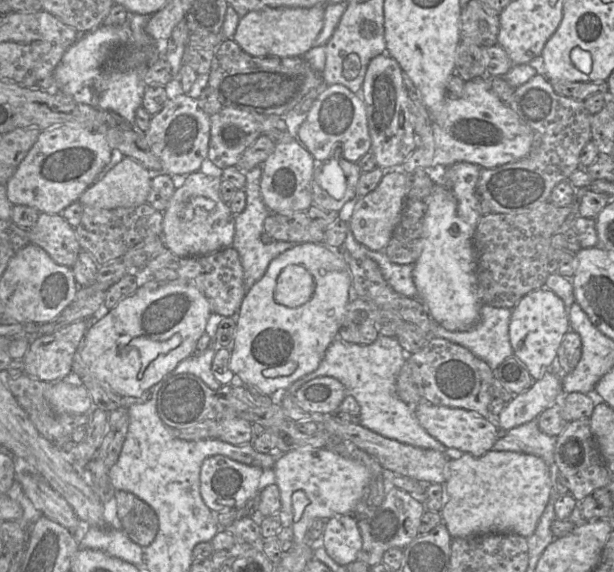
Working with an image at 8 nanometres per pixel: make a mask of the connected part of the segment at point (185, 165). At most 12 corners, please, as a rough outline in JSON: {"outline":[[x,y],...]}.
{"outline":[[182,93],[145,136],[163,173],[186,176],[208,157],[210,116]]}

